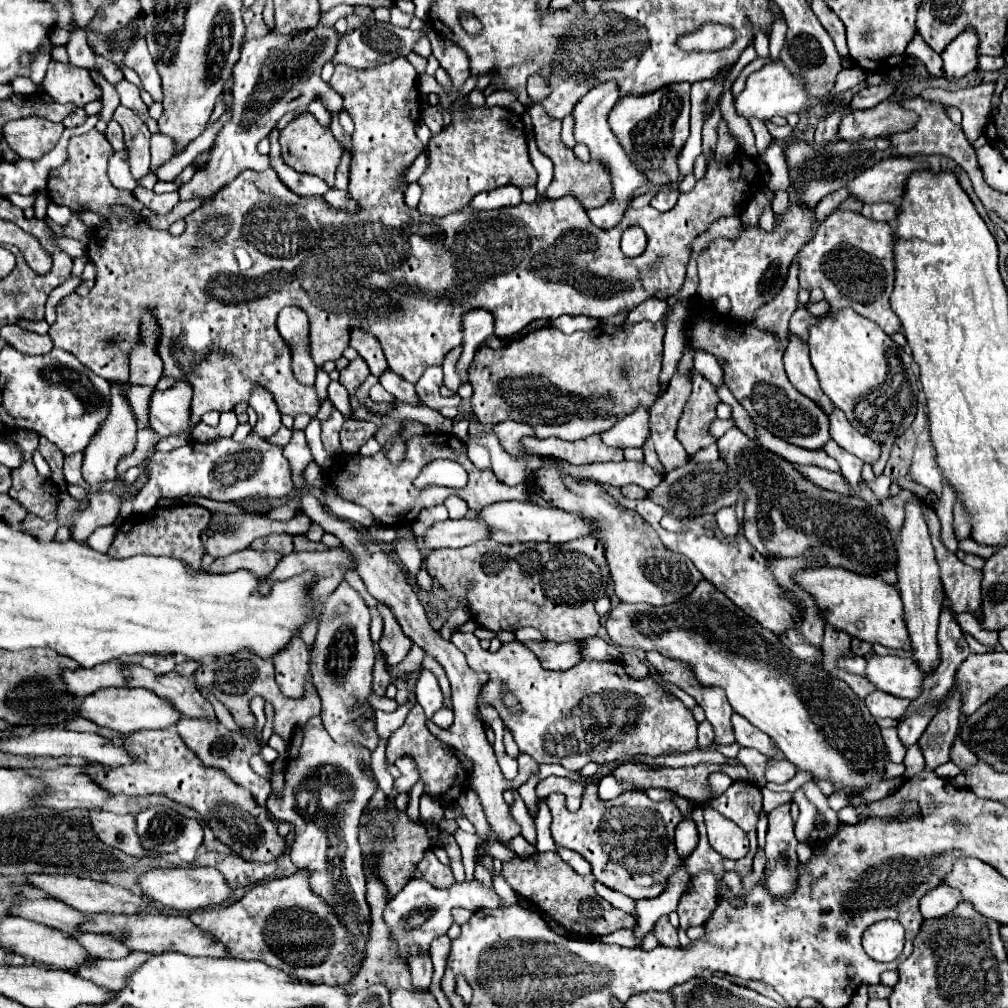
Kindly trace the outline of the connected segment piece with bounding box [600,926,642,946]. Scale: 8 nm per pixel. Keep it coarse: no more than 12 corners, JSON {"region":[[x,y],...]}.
{"region":[[636,926],[602,936],[602,942],[616,942],[620,946],[640,946]]}

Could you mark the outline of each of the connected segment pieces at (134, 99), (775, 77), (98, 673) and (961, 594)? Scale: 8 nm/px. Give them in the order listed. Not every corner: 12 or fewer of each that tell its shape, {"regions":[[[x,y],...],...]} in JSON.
{"regions":[[[128,80],[116,84],[124,106],[148,112],[140,98],[140,90]],[[782,62],[762,66],[734,98],[738,116],[802,114],[804,80]],[[122,660],[66,670],[64,684],[84,698],[100,688],[124,686]],[[924,504],[942,586],[956,614],[980,618],[980,576],[940,542],[940,522]]]}

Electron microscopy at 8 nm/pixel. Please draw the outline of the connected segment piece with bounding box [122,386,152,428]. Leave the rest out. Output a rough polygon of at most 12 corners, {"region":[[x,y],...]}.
{"region":[[150,386],[122,388],[132,412],[146,428]]}

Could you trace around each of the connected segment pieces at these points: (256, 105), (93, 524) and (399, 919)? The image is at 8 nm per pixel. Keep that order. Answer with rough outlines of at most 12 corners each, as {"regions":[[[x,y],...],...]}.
{"regions":[[[336,30],[244,40],[234,116],[208,164],[178,190],[208,202],[240,172],[268,170],[256,144],[286,112],[342,96],[320,70]],[[92,492],[90,506],[70,528],[72,538],[86,542],[100,526],[112,526],[120,498]],[[476,878],[450,888],[410,880],[388,904],[392,936],[430,942],[452,926],[452,908],[502,908]]]}

